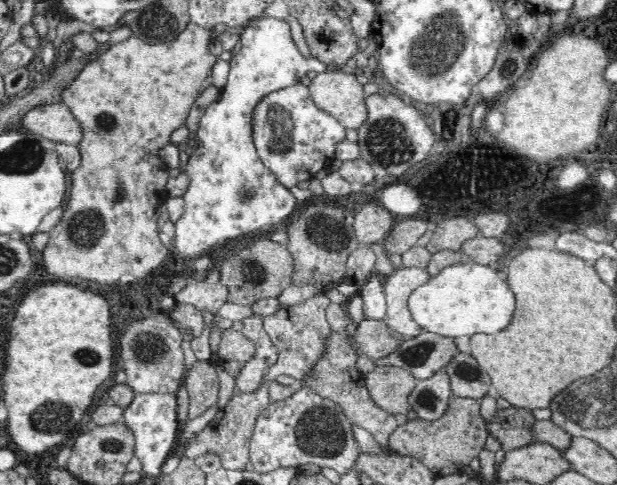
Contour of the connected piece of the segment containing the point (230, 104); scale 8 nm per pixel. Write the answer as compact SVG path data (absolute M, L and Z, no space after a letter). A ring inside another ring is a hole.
M267 16L267 18L257 20L255 24L250 25L249 28L245 28L245 30L241 31L240 33L241 48L239 48L239 52L237 52L237 55L232 56L228 61L228 64L231 64L231 70L227 70L228 79L223 90L221 90L222 98L221 100L211 103L201 117L198 124L197 132L195 132L195 136L197 136L197 140L199 140L199 143L192 146L192 153L190 154L186 163L185 171L187 175L189 175L189 186L187 186L187 192L185 192L182 197L182 199L184 200L185 210L183 210L182 216L174 222L174 245L176 247L174 256L176 260L178 260L179 264L183 264L185 260L195 258L195 256L205 256L205 254L207 254L207 252L211 252L211 250L220 250L220 248L225 248L224 244L236 243L237 240L244 239L245 236L268 235L280 223L285 221L289 222L291 218L293 218L293 214L295 214L297 210L301 208L301 206L298 204L298 201L293 197L293 194L291 194L290 190L288 190L287 187L278 183L273 174L271 174L271 172L267 170L266 166L263 166L261 159L258 158L256 148L254 147L253 139L251 138L252 127L250 126L250 113L254 111L253 104L261 100L263 94L273 92L274 90L280 90L284 86L293 85L294 82L300 83L299 80L301 80L301 76L307 76L307 74L309 74L309 71L315 71L317 73L320 73L321 71L327 71L331 69L331 67L327 63L321 62L313 56L309 58L303 57L301 53L299 53L297 45L295 45L295 42L293 41L291 35L292 31L289 27L289 24L285 20L281 20L281 18L277 18L277 16Z

